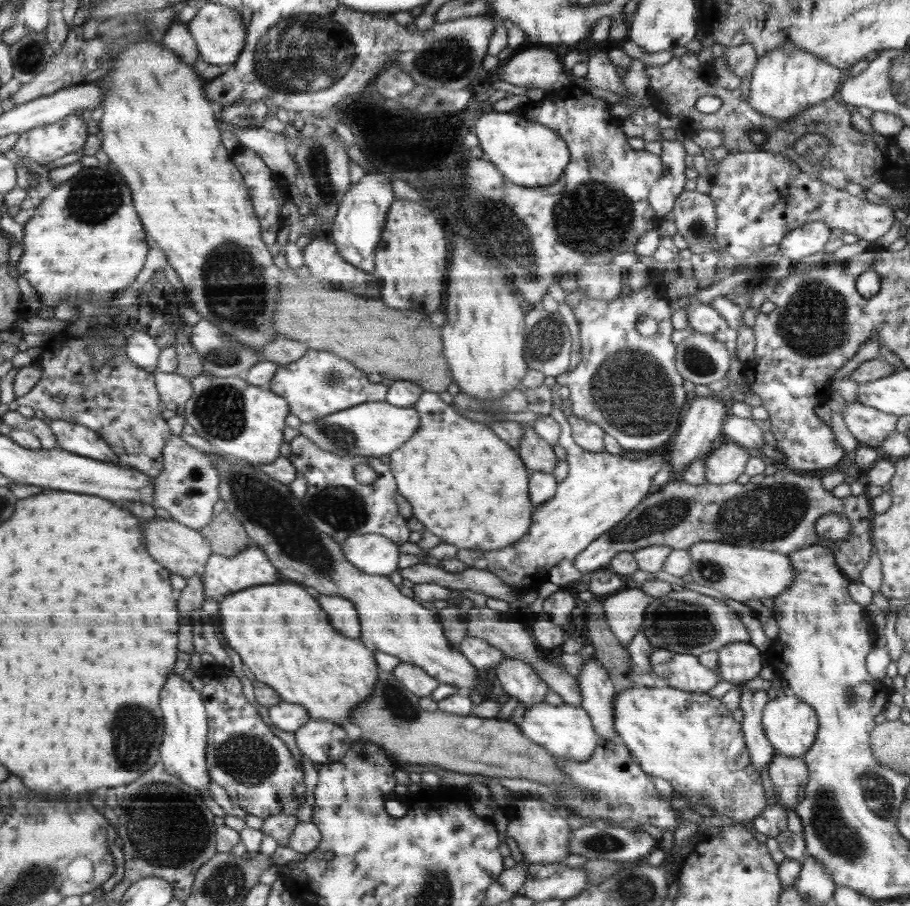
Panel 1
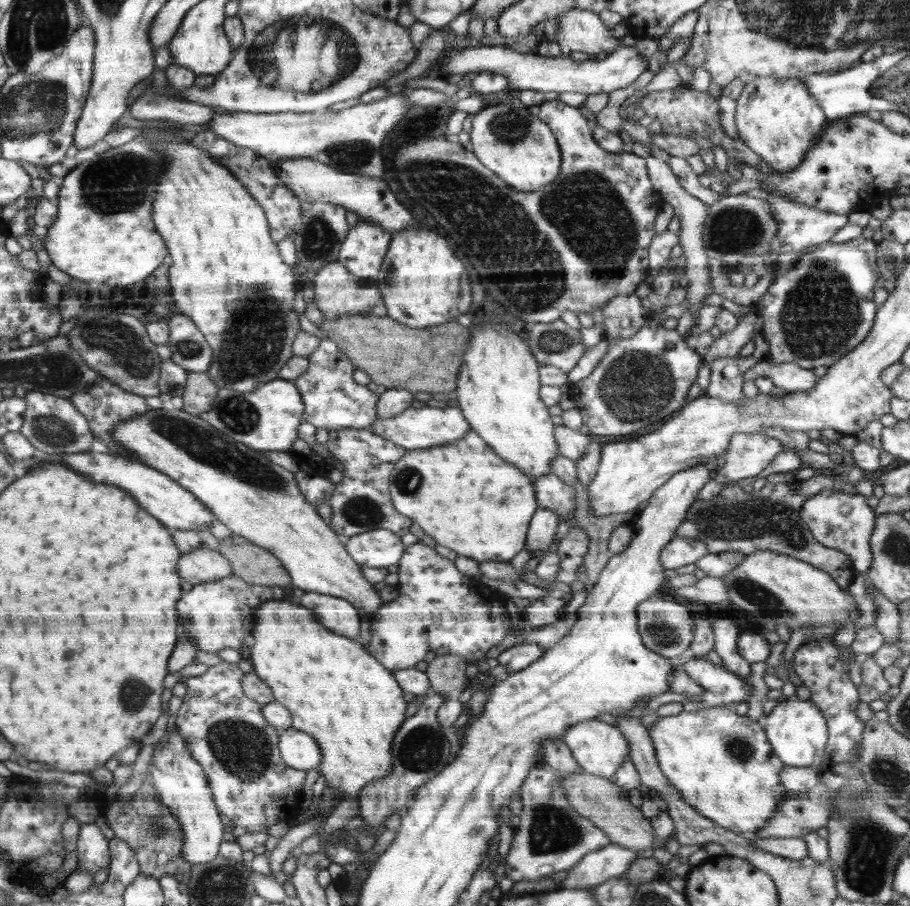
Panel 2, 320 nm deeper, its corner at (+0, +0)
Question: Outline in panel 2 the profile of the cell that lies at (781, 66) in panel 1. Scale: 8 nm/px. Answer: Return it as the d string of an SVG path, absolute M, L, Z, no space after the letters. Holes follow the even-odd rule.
M761 77L745 84L736 100L735 123L740 139L761 156L776 173L791 171L800 166L805 154L812 148L829 122L823 108L810 96L807 86L800 79Z

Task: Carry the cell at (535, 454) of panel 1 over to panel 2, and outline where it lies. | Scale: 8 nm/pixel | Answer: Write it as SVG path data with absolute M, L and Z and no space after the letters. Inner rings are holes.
M543 474L535 478L535 499L542 508L552 508L560 516L575 512L576 491L570 484L560 480L555 474Z

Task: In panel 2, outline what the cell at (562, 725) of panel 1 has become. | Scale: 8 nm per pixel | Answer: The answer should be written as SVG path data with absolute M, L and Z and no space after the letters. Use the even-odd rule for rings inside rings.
M602 719L579 722L567 729L563 741L570 749L572 757L583 772L612 779L616 769L630 758L629 744L623 732L616 726L607 724Z

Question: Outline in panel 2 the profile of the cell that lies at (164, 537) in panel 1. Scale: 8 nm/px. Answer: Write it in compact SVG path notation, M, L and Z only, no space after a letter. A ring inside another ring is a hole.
M208 549L182 554L177 566L181 577L192 586L222 580L233 574L230 561L218 551Z

